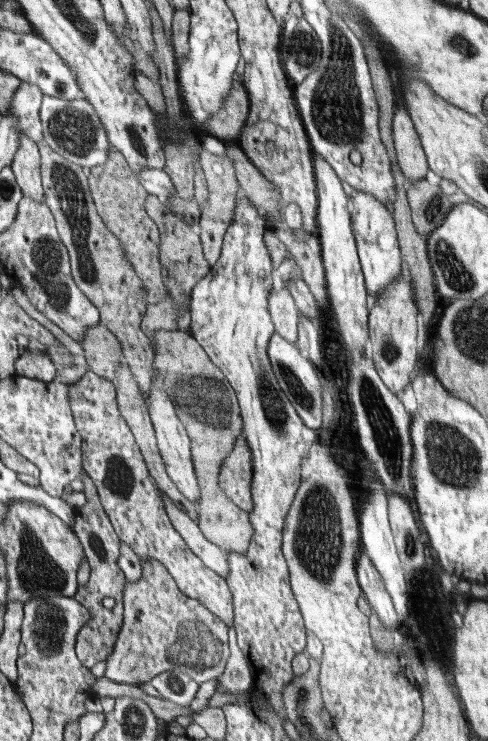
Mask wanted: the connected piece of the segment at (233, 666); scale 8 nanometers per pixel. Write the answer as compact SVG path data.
M233 624L228 626L228 647L230 648L230 658L226 662L222 676L216 679L221 684L221 691L236 694L238 691L249 690L253 678L248 662L246 662L242 650L238 646L237 634Z

